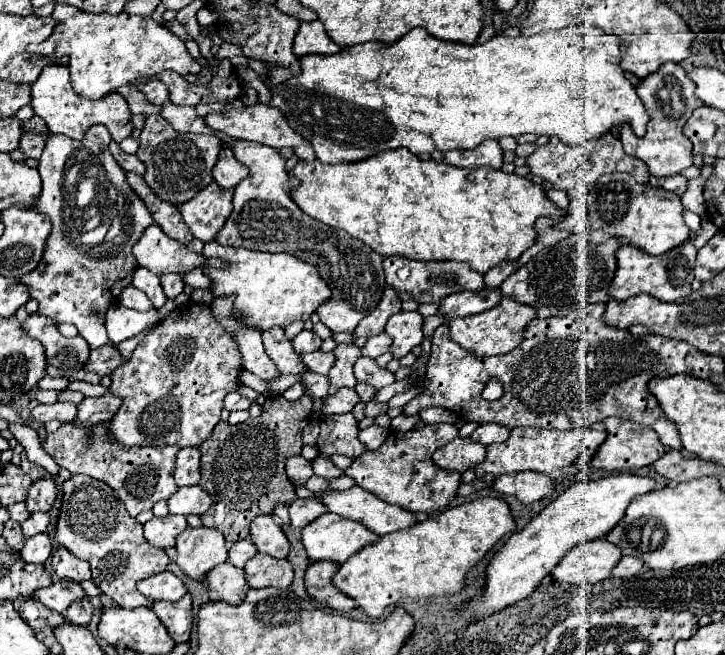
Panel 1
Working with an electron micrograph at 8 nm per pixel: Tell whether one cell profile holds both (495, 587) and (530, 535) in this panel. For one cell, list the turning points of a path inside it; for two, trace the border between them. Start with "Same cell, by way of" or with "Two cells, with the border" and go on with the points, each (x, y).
Same cell, by way of (513, 559)

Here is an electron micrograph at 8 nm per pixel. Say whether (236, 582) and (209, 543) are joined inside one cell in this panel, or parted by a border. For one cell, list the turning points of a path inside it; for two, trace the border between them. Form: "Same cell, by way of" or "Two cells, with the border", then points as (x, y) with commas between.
Two cells, with the border (204, 583), (206, 580), (206, 575), (212, 569), (214, 569), (214, 567), (217, 567), (218, 565), (221, 565), (222, 563), (225, 563), (228, 560)

